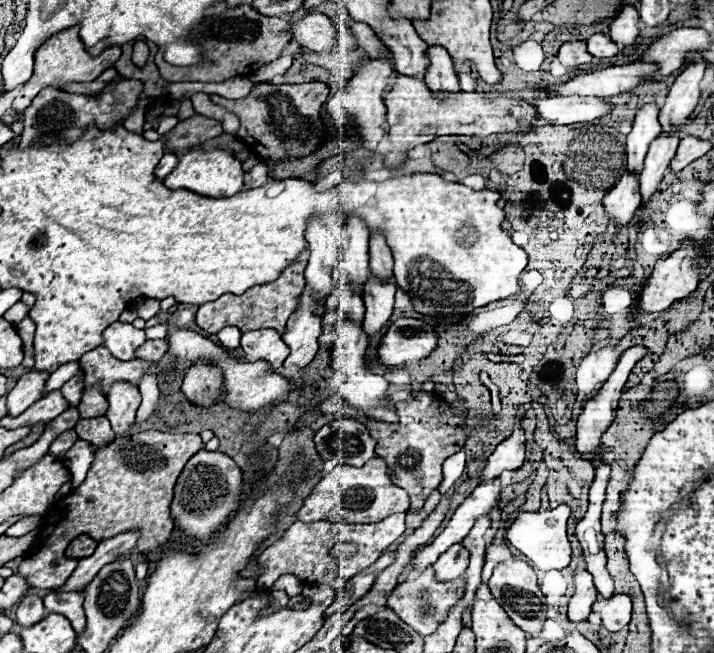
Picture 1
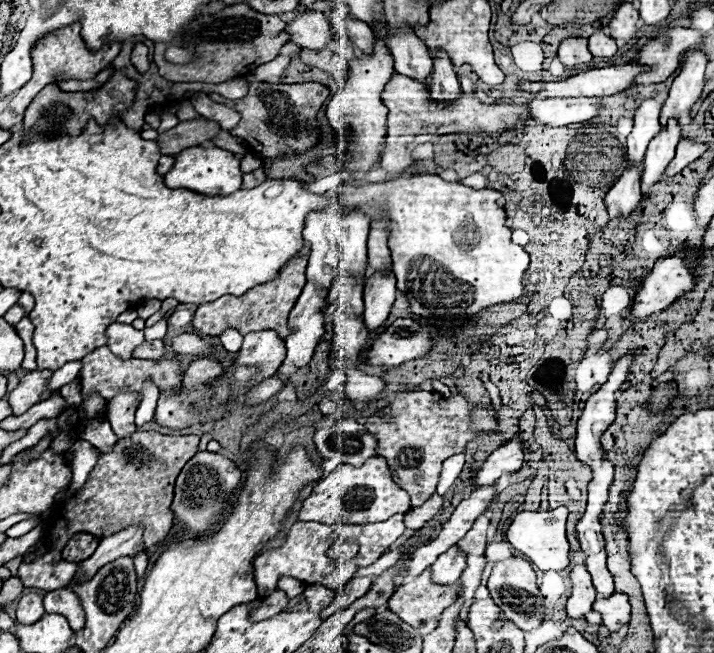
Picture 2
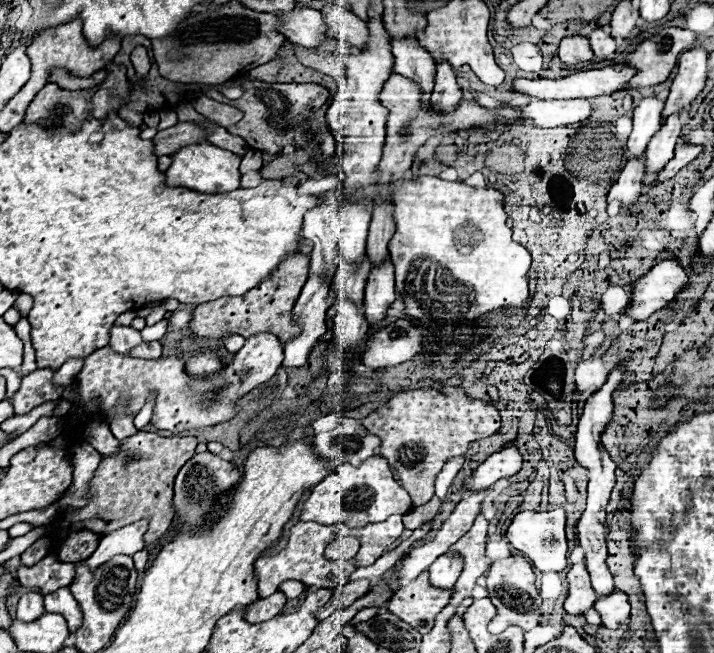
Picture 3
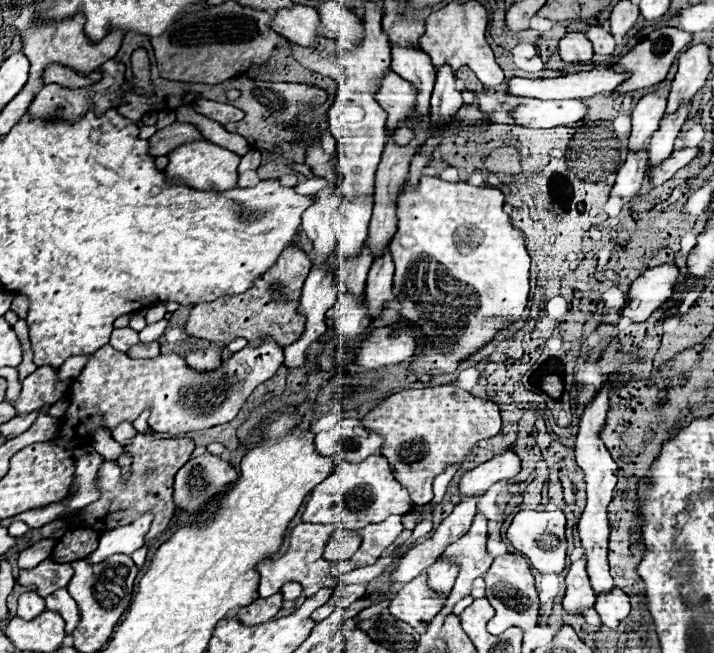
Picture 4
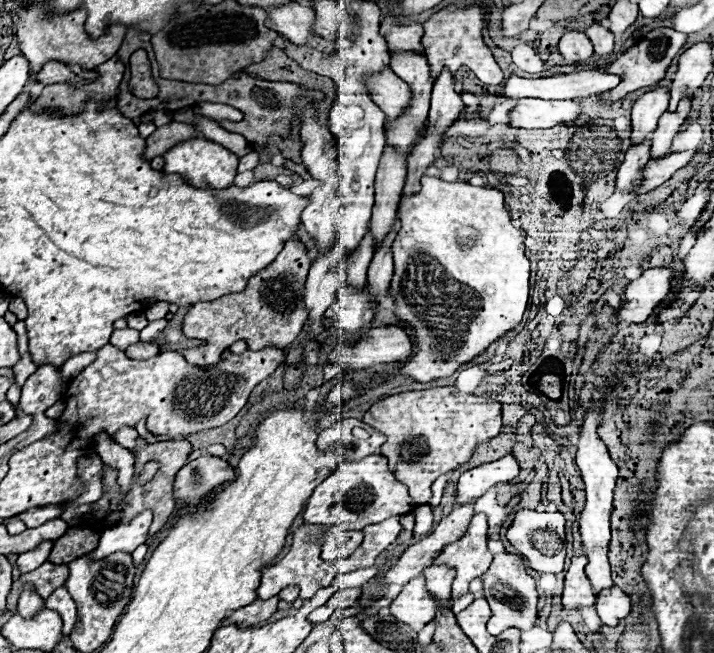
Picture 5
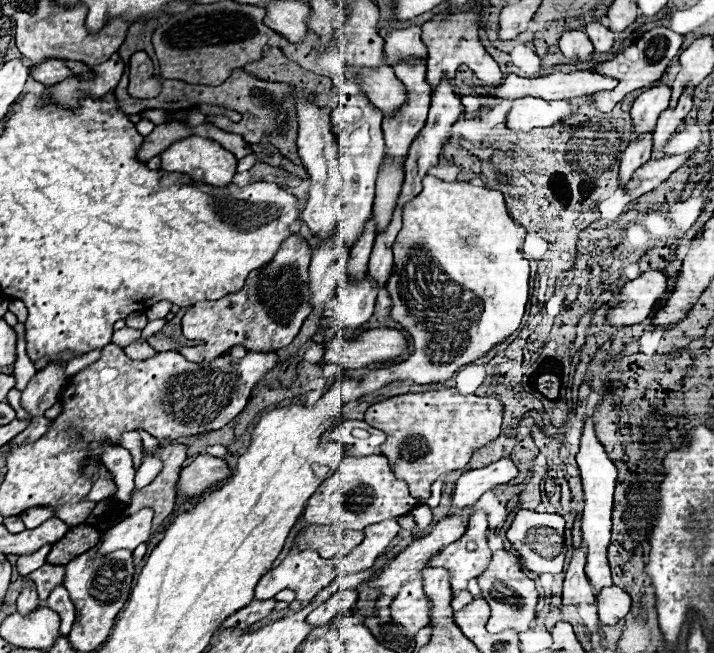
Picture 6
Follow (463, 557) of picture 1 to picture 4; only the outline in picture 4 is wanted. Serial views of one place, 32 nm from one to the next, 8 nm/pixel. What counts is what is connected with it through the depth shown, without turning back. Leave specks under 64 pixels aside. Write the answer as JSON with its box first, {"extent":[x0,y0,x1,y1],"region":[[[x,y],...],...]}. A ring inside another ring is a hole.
{"extent":[428,560,460,594],"region":[[[436,560],[428,570],[428,586],[434,586],[436,592],[442,592],[442,594],[448,594],[456,582],[456,576],[460,572],[460,566],[456,562],[450,562],[450,560]]]}

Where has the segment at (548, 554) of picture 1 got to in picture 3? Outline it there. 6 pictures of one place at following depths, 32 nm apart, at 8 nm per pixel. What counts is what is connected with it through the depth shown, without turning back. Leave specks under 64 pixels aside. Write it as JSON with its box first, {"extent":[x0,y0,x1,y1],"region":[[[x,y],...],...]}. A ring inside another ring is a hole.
{"extent":[506,508,568,572],"region":[[[556,508],[550,512],[524,510],[514,516],[514,520],[506,532],[506,538],[540,572],[560,572],[568,566],[568,562],[566,562],[568,542],[566,542],[566,534],[564,534],[564,524],[566,524],[566,510],[564,508]]]}

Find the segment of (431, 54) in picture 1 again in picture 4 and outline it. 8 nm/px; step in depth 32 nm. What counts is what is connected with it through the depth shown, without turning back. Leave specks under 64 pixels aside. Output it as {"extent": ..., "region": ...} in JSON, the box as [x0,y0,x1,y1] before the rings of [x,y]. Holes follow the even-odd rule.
{"extent":[430,66,462,118],"region":[[[440,66],[432,92],[430,114],[434,118],[450,118],[462,106],[462,92],[456,90],[456,76],[450,66]]]}

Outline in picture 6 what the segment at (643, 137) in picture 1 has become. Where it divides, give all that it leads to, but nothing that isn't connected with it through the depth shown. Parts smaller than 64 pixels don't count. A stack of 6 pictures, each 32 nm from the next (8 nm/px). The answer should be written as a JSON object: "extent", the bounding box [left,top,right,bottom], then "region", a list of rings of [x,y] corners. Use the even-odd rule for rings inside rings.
{"extent":[632,84,670,138],"region":[[[658,84],[646,92],[642,92],[632,104],[632,122],[634,122],[634,138],[648,134],[654,130],[658,116],[668,108],[670,102],[670,86]]]}

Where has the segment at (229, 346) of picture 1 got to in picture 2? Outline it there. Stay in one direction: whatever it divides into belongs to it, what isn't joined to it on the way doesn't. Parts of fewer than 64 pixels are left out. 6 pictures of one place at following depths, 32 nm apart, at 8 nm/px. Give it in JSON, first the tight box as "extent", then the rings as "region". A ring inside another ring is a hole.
{"extent":[218,328,242,352],"region":[[[234,328],[224,330],[218,338],[220,338],[222,346],[224,346],[228,352],[236,352],[236,350],[240,350],[240,346],[242,346],[242,334],[240,334],[238,330],[234,330]]]}

